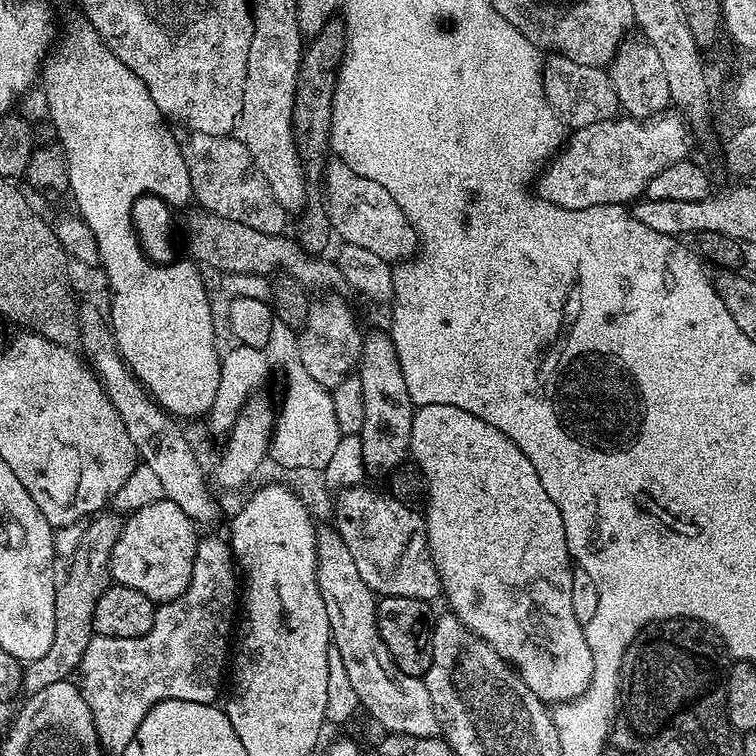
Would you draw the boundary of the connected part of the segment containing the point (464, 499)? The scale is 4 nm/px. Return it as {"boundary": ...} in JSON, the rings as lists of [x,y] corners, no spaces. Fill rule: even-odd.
{"boundary":[[[422,404],[413,411],[412,414],[412,446],[410,449],[411,459],[414,461],[415,467],[418,469],[419,475],[422,477],[423,483],[426,485],[426,496],[428,492],[428,512],[424,516],[424,528],[428,531],[428,549],[432,555],[434,566],[440,575],[440,587],[442,589],[443,599],[448,599],[447,607],[453,614],[469,628],[474,635],[480,636],[487,642],[492,649],[500,656],[504,657],[515,671],[519,672],[520,677],[526,682],[526,686],[530,686],[530,690],[534,690],[534,694],[541,696],[549,705],[555,706],[563,704],[569,698],[575,698],[584,694],[585,688],[592,680],[594,674],[594,658],[590,654],[590,646],[584,643],[584,625],[579,624],[578,618],[574,618],[574,606],[570,606],[570,586],[572,585],[573,561],[568,555],[568,547],[566,546],[566,530],[562,526],[562,514],[558,514],[558,510],[554,506],[554,502],[550,502],[550,498],[546,494],[546,490],[542,490],[542,482],[538,482],[538,474],[534,470],[534,466],[530,466],[530,462],[522,454],[522,450],[518,450],[516,443],[506,434],[502,434],[502,430],[498,430],[494,426],[490,426],[490,422],[486,422],[482,418],[478,418],[474,414],[470,414],[466,410],[458,410],[458,406],[442,406],[441,404]]]}

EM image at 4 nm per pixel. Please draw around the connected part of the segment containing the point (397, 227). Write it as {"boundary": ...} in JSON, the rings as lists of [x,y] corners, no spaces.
{"boundary":[[[332,158],[324,168],[324,196],[328,199],[328,223],[343,243],[362,246],[370,250],[370,254],[378,254],[378,258],[389,262],[411,260],[416,255],[418,237],[414,226],[406,214],[402,214],[398,202],[394,202],[378,182],[362,178],[362,174],[350,170],[343,160]]]}

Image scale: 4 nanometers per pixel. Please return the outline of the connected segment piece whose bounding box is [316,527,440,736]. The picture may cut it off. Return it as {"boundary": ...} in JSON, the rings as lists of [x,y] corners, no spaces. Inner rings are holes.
{"boundary":[[[321,527],[316,533],[316,577],[322,602],[326,602],[326,618],[330,618],[332,647],[338,650],[346,675],[354,685],[359,707],[364,708],[381,724],[388,734],[397,736],[436,736],[440,723],[436,721],[434,706],[426,690],[423,679],[410,674],[402,674],[396,668],[386,642],[378,634],[376,625],[377,597],[368,589],[366,582],[354,566],[346,542],[342,542],[339,532],[331,527]]]}

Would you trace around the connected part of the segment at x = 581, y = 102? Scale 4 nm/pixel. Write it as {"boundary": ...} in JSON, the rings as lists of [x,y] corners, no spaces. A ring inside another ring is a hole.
{"boundary":[[[549,55],[544,60],[544,89],[550,106],[569,129],[613,119],[621,111],[620,100],[604,68],[582,66],[565,56]]]}

